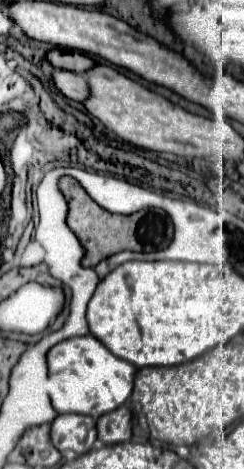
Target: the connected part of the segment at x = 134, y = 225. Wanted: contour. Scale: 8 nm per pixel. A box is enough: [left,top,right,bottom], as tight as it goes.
[59,177,173,267]

